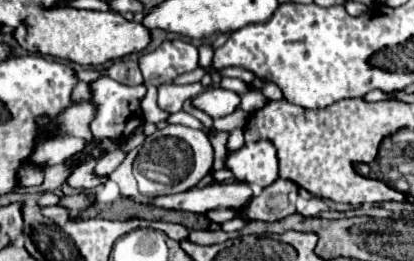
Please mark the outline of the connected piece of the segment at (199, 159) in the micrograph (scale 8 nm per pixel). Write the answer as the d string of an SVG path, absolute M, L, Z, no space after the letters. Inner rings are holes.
M167 125L165 129L157 131L155 135L177 137L177 139L185 141L191 147L191 151L193 151L191 173L183 181L173 185L173 191L169 187L169 193L187 191L187 189L195 187L211 171L211 167L213 167L213 147L211 147L209 137L201 129L191 129L191 127L185 127L185 125Z

